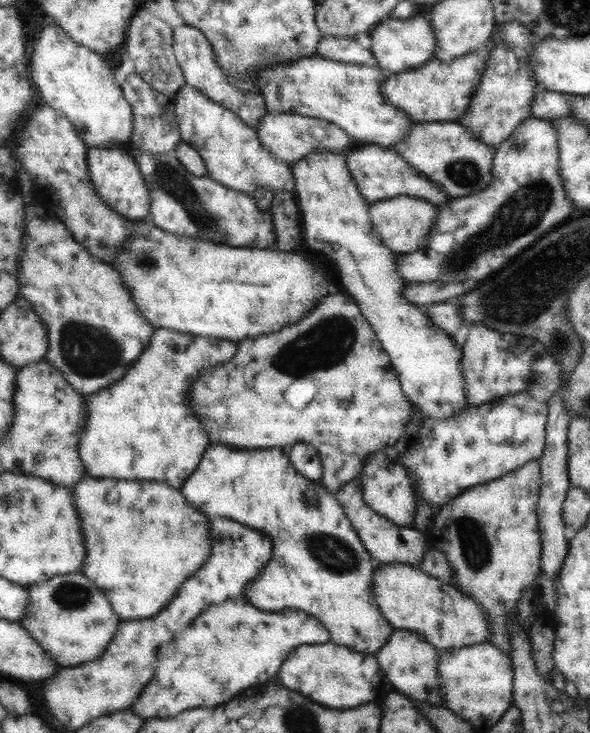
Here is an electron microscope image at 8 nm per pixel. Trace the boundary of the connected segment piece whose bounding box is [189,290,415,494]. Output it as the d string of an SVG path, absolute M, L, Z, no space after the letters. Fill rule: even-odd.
M339 290L326 295L319 300L319 304L308 315L299 319L296 323L279 330L277 333L260 335L254 339L244 339L237 343L237 351L234 358L229 362L215 366L214 369L204 370L200 373L197 382L193 382L189 390L189 404L194 408L197 420L200 419L207 432L210 443L222 443L239 449L269 449L272 447L294 446L297 442L305 442L313 446L320 455L322 463L322 484L330 493L337 493L347 482L360 478L363 472L365 460L377 450L390 448L393 450L394 443L402 436L406 423L414 415L411 402L404 396L398 375L393 369L389 356L384 352L383 346L372 330L370 323L360 313L358 306L350 295ZM220 404L226 406L220 414Z

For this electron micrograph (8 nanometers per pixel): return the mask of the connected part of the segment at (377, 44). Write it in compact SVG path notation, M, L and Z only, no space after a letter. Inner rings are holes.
M416 13L406 19L388 19L376 25L367 35L372 47L370 50L378 61L379 68L386 73L402 73L418 68L425 62L434 58L437 47L437 36L432 23Z

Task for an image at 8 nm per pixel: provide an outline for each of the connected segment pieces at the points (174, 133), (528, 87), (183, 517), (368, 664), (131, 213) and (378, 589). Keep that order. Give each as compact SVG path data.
M132 72L121 85L126 102L130 105L133 116L133 133L130 147L140 151L175 156L176 147L181 143L175 115L175 97L155 91L139 74Z
M516 21L499 25L499 32L496 34L498 47L492 50L488 57L469 107L456 120L465 126L470 134L494 148L504 142L523 120L531 116L531 104L538 84L529 65L533 51L530 35L530 26Z
M86 474L71 492L84 537L85 561L81 573L104 592L122 621L158 614L176 596L182 582L209 559L209 520L200 514L200 510L194 510L181 489L160 481L100 478Z
M332 641L292 649L275 678L288 690L297 690L312 702L333 709L356 708L373 701L382 705L387 694L394 690L374 654L359 653Z
M88 147L87 163L96 194L100 195L101 201L131 221L145 219L147 222L152 221L149 187L146 186L136 161L126 147L116 149Z
M378 564L373 574L372 592L392 628L411 630L443 652L486 643L490 636L489 618L472 597L411 564Z

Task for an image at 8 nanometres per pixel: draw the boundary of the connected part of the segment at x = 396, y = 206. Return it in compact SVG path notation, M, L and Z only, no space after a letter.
M408 195L379 200L369 203L369 213L372 219L372 228L380 238L383 246L394 253L406 254L426 247L426 238L429 230L433 229L437 219L437 207L422 198Z

